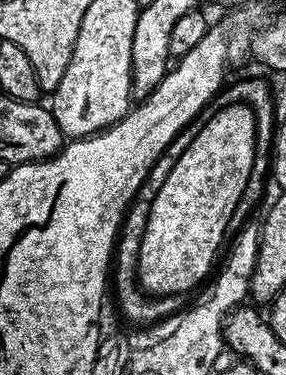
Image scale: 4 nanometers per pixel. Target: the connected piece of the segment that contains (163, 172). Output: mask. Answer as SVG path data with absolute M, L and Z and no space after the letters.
M198 122L191 123L181 133L177 133L177 137L173 137L173 141L165 149L165 153L161 153L161 157L157 157L153 169L149 169L145 181L139 187L139 192L135 194L131 206L127 208L127 214L123 216L121 234L118 236L117 246L113 252L113 291L115 287L115 299L119 302L120 309L135 322L132 323L135 325L151 325L156 322L154 313L143 308L143 303L139 300L140 292L137 290L139 250L141 249L143 234L147 228L151 203L157 197L157 193L161 193L161 185L165 185L169 173L173 173L173 165L177 165L177 157L181 157L181 153L185 153L185 149L189 149L189 141L197 133L198 127Z

